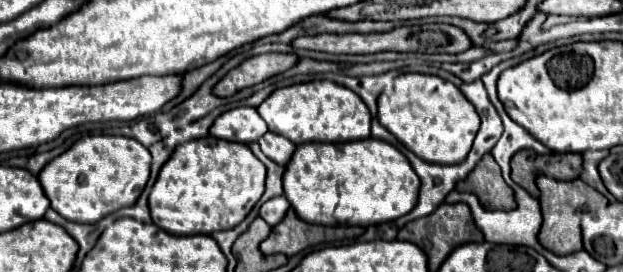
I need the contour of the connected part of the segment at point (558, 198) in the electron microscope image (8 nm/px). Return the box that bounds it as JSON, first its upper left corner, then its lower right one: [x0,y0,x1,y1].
[537,176,589,256]

